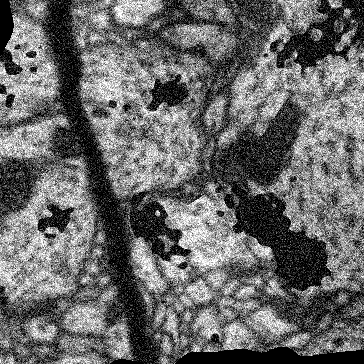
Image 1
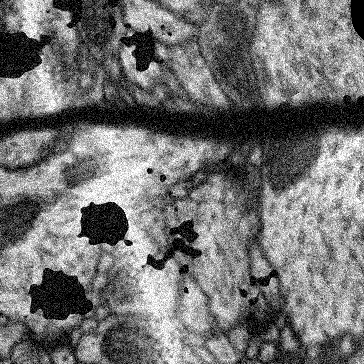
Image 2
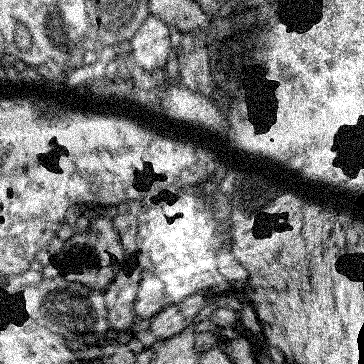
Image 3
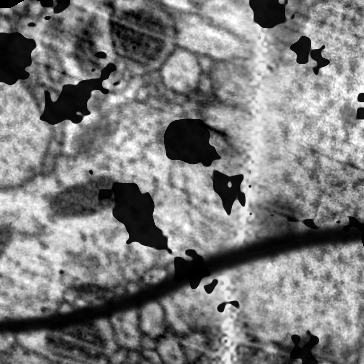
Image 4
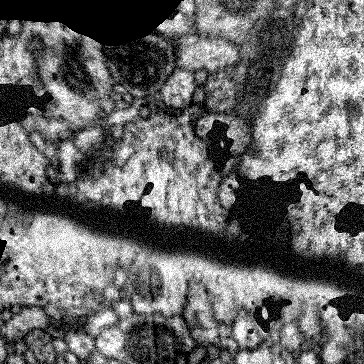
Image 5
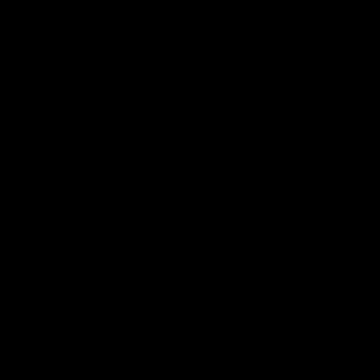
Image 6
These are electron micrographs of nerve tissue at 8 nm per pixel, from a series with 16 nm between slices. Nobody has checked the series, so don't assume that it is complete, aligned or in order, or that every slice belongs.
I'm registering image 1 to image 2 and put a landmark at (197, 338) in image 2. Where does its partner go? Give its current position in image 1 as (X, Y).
(178, 286)

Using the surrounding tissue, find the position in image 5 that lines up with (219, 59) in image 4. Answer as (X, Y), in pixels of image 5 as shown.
(213, 71)

